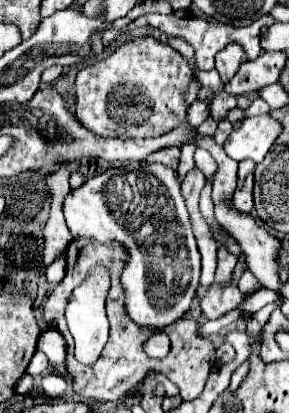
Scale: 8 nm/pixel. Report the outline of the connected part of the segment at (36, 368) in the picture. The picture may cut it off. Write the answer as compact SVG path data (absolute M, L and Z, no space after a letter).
M40 350L34 354L34 358L30 360L30 364L28 364L28 374L32 374L32 376L40 376L40 374L44 374L46 372L46 368L48 368L48 358L46 358L46 354L42 354Z

